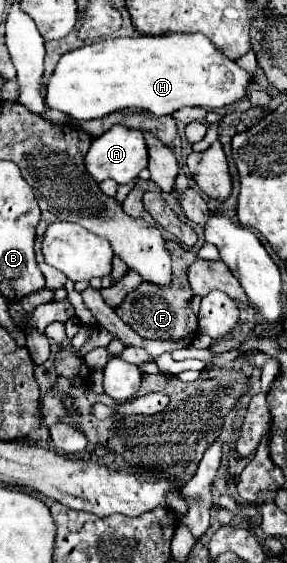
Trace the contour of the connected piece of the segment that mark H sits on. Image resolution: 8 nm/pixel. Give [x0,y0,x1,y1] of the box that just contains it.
[47,34,251,122]

